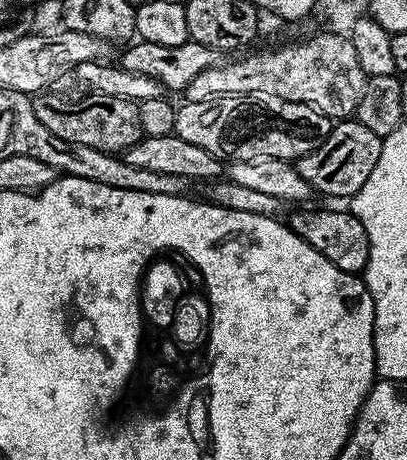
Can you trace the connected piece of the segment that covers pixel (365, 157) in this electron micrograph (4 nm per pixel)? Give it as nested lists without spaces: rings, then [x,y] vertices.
[[[341,119],[334,124],[323,144],[307,156],[297,158],[295,166],[299,175],[319,193],[351,199],[361,190],[363,183],[367,183],[371,171],[375,171],[382,140],[378,133],[371,131],[371,127],[363,127],[363,123],[355,119]]]

